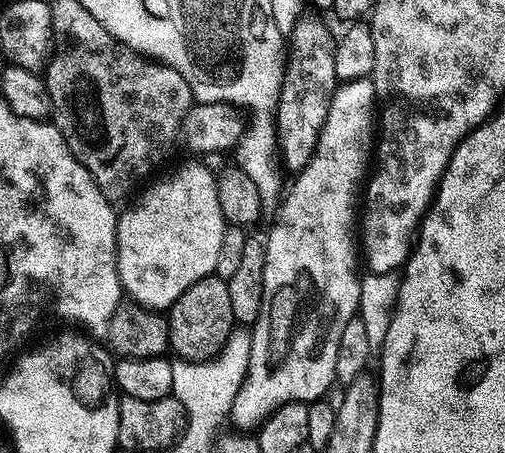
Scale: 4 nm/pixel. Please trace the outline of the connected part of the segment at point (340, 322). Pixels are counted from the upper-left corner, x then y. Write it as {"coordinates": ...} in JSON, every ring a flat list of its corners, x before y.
{"coordinates":[[371,79,350,80,341,83,332,96,330,110,326,114,326,122,322,128,322,134,318,140,318,146,308,165,295,175,296,182,292,186,284,205,280,208,280,217,276,225,269,230,264,240,266,250,266,270,262,270,262,310,256,323,251,325,252,344,266,342,266,350,270,354,274,352,274,344,278,344,278,364,286,364,288,368,300,368,300,402,311,402,327,397,328,387,336,384,334,374,334,361,338,358,338,341,342,338,342,330,346,330,346,322,350,322,360,311,360,277,361,273,356,272,356,260,358,264,358,205,362,200,362,189,366,184,366,177,370,172,370,161,374,156,374,129,378,124,378,97,376,88]]}

